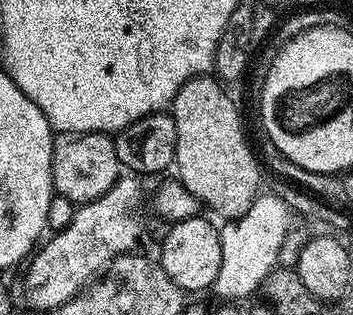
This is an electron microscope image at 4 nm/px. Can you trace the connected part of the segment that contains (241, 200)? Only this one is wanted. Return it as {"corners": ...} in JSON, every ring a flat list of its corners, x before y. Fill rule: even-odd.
{"corners":[[212,76,191,78,174,96,170,107,174,128,178,128,174,170,197,202,229,220,241,218,262,188,260,166,248,147,240,110,219,84]]}

